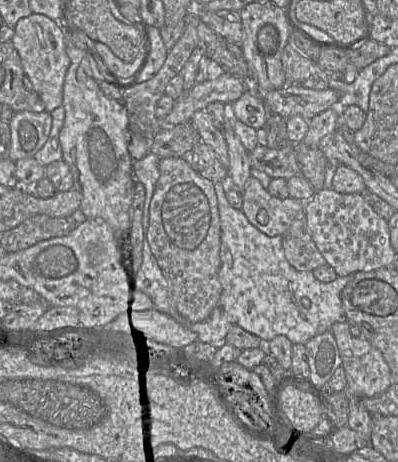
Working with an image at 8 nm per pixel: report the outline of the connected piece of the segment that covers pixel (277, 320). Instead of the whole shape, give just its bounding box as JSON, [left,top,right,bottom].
[133,152,351,345]

